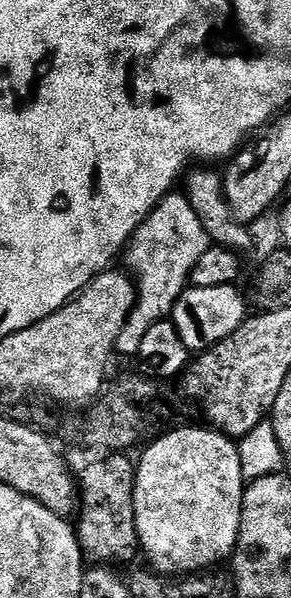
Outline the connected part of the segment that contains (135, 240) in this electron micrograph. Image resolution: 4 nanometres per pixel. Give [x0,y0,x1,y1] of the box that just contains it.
[115,193,204,356]

